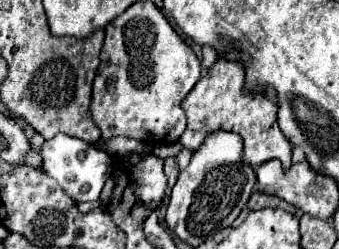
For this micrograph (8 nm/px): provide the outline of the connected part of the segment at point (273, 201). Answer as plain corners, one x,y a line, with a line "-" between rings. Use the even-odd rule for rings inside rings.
254,191
248,199
248,209
266,209
266,207
278,207
278,209
284,209
284,211
290,211
294,213
294,207
290,203
284,203
284,199
280,197
274,197
274,195
266,195
266,193
260,193
260,191

